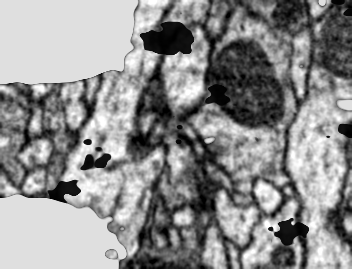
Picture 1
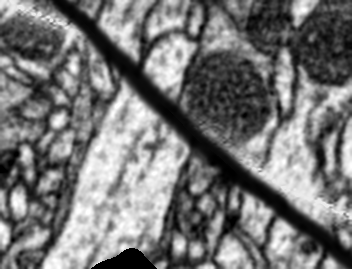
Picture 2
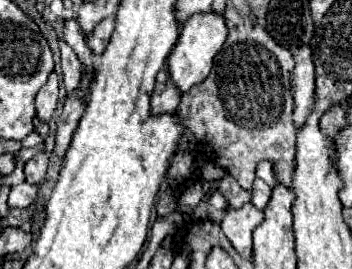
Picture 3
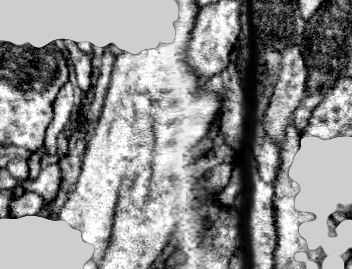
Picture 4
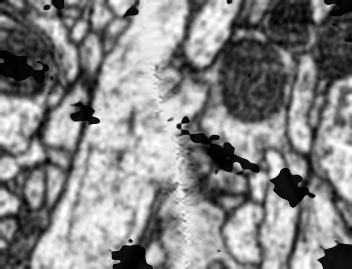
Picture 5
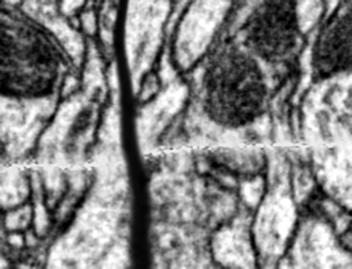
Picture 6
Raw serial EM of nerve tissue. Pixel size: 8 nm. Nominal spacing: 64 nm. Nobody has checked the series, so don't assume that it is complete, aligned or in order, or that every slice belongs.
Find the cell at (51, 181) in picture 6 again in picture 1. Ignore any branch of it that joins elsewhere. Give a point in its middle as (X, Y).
(36, 154)

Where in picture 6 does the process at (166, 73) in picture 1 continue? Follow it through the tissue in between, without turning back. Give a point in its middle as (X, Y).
(201, 22)

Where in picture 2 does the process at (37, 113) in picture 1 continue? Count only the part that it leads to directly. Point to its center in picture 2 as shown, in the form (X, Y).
(61, 118)

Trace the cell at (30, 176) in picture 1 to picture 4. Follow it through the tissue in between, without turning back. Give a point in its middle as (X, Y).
(20, 207)

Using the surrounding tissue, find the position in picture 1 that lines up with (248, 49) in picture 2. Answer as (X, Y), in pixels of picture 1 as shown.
(269, 39)

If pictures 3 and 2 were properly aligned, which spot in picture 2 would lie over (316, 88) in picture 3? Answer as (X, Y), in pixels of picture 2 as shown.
(301, 91)

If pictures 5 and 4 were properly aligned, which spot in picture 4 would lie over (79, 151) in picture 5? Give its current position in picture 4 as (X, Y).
(93, 151)

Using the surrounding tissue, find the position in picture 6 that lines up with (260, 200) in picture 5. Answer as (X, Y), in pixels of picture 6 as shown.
(254, 205)

